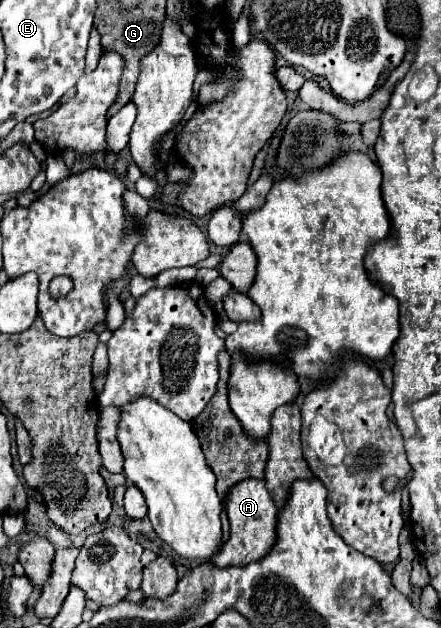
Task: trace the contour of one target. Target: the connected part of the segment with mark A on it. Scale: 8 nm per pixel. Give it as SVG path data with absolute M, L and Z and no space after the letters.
M248 478L248 480L240 480L240 484L234 484L224 498L224 508L230 520L230 538L222 544L220 554L212 556L210 562L218 568L228 568L228 566L246 566L266 556L276 540L278 508L274 506L274 500L270 498L264 486L264 480Z

